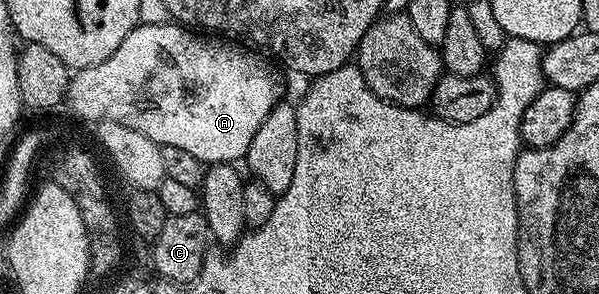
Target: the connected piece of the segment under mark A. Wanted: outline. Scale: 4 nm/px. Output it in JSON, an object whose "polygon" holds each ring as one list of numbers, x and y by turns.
{"polygon":[[172,21,150,26,139,24,103,64,88,66,70,77,67,102,73,105,78,119,86,118,90,124,100,121,127,124,127,128,143,132,157,146,183,148,183,152,191,152,200,162,237,164,251,148,259,124,263,124,271,108,279,105,277,78,272,68,260,58,260,53,252,52,257,53,236,41,206,36]]}

